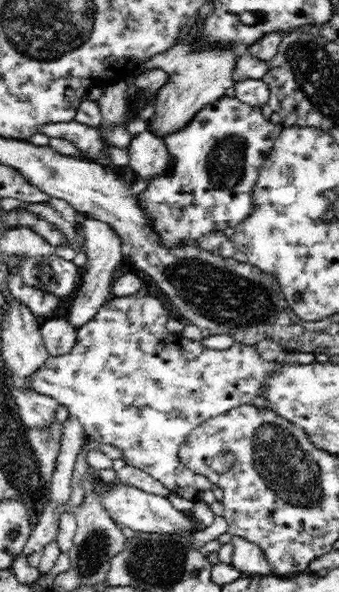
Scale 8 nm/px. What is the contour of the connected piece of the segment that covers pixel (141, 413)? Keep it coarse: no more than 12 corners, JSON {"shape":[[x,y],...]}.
{"shape":[[158,294],[115,297],[28,387],[88,439],[198,502],[206,420],[281,360],[173,335]]}

